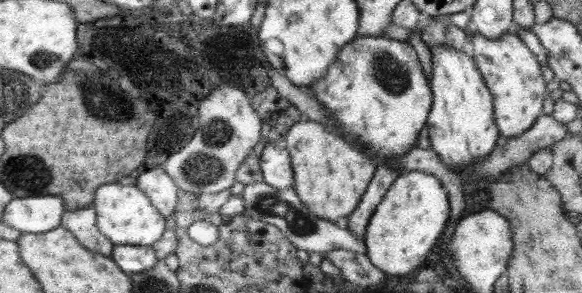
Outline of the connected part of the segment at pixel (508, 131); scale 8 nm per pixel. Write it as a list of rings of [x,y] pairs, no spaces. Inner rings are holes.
[[[513,30],[504,33],[498,39],[490,39],[474,31],[468,50],[476,59],[482,77],[485,78],[496,99],[494,114],[497,126],[500,128],[500,136],[521,136],[534,124],[542,112],[544,82],[540,76],[538,59]]]

